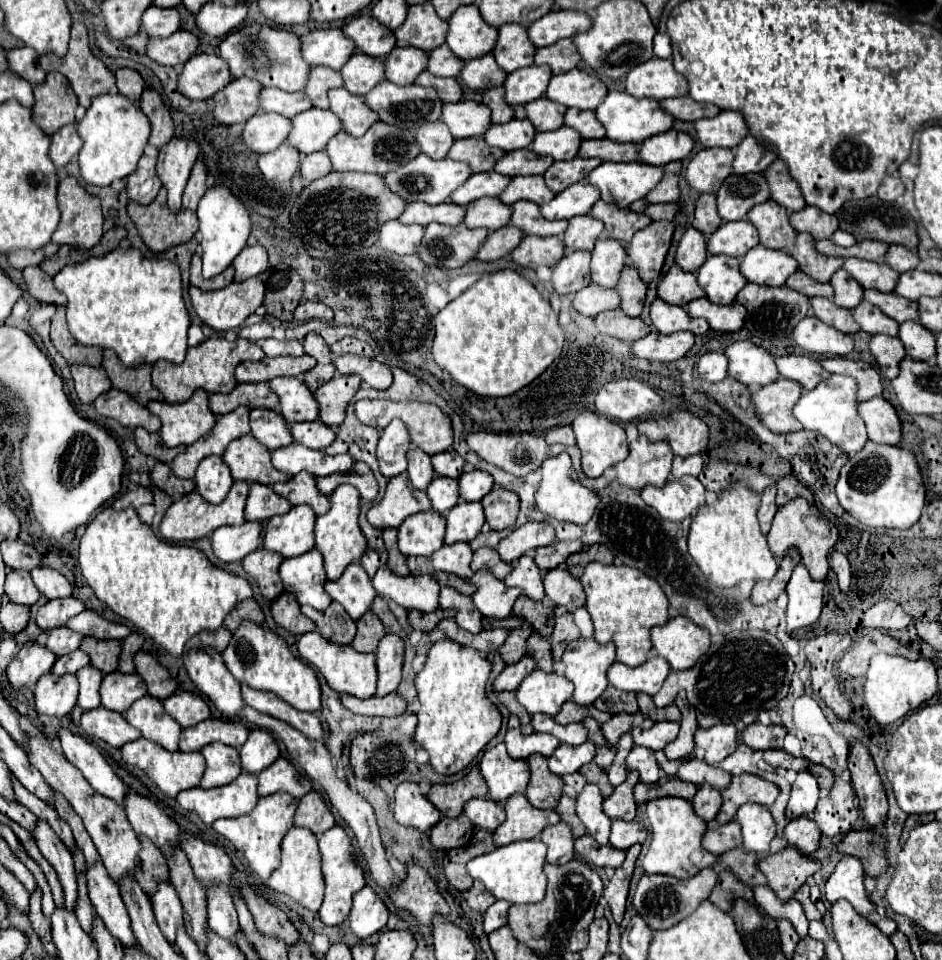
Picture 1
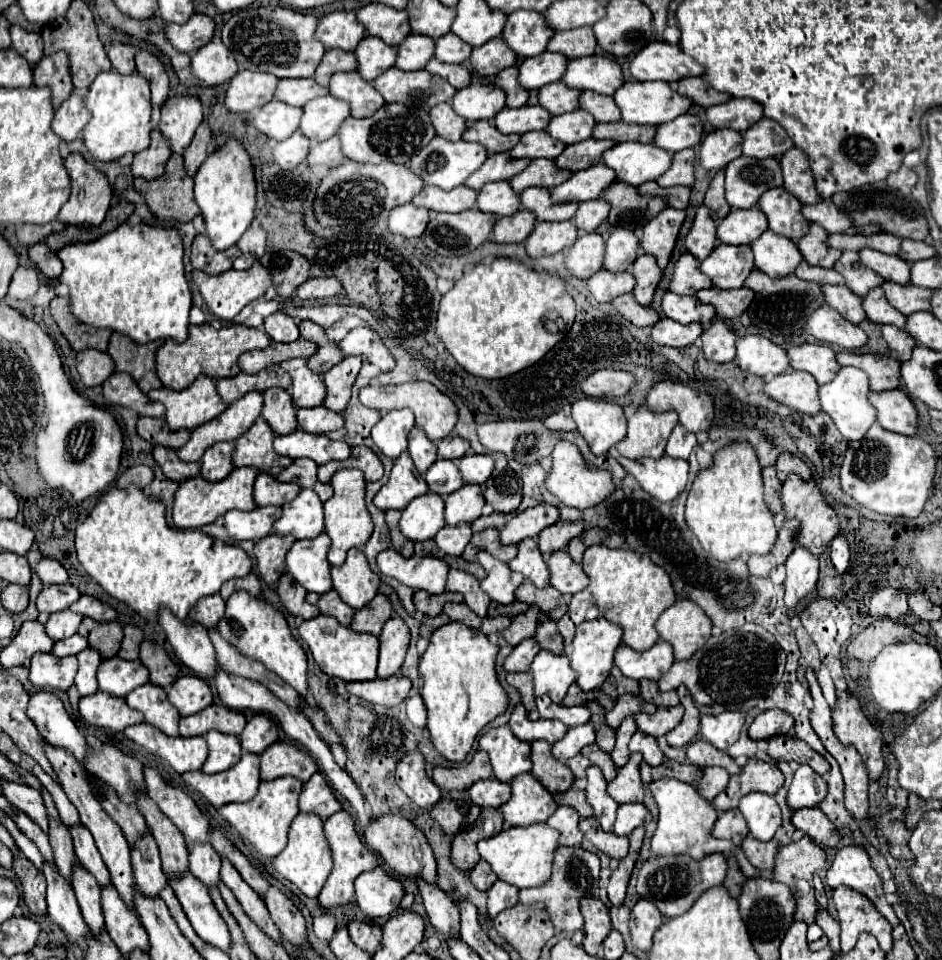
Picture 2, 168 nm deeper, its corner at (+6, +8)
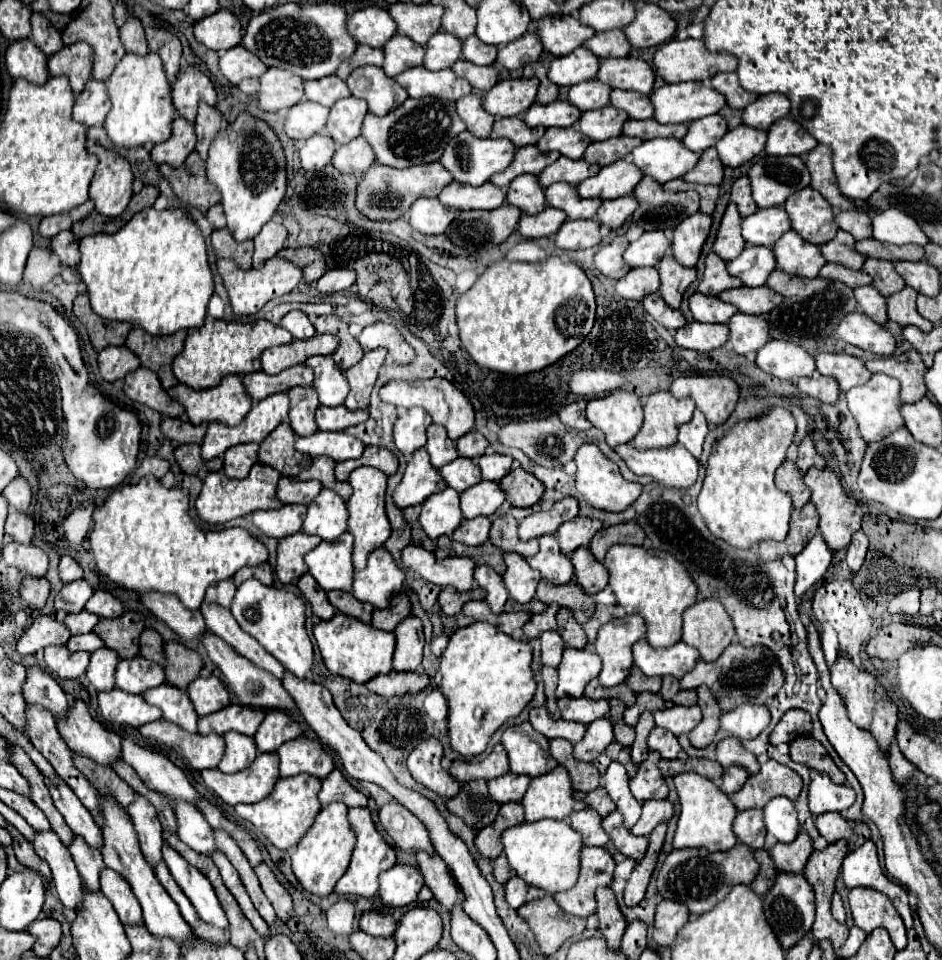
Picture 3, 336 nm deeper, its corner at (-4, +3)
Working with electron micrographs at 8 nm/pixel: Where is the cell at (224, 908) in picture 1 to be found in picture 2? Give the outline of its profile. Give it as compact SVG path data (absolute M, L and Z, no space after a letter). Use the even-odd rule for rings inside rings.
M210 843L206 845L186 845L190 849L190 871L206 885L216 885L220 881L220 857L214 853Z

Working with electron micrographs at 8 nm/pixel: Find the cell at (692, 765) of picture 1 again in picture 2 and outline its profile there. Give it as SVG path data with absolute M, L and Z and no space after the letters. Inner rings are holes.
M694 741L688 745L688 763L692 765L698 765L698 767L710 767L710 765L718 765L718 767L724 767L730 775L738 775L742 771L740 765L736 765L736 761L724 753L724 751L718 751L714 749L714 745L710 745L708 741Z

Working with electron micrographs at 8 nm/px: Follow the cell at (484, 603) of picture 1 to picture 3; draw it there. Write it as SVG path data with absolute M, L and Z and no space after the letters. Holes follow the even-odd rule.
M504 554L506 572L504 572L504 584L512 600L520 604L528 604L534 598L536 586L540 582L538 570L532 570L524 558L518 554Z

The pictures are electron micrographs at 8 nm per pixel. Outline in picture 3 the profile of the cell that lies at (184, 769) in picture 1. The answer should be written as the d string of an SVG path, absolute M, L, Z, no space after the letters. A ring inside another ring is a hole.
M164 720L144 724L138 728L138 732L144 738L154 738L156 742L162 742L168 748L172 748L174 752L182 754L196 770L216 768L224 754L224 738L222 736L218 736L218 734L208 734L208 736L188 734L188 732L180 730L178 726L164 722Z

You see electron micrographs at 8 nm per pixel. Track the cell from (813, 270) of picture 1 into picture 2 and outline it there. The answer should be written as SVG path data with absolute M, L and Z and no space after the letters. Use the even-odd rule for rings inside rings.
M812 223L810 227L810 233L804 235L800 241L798 241L798 249L802 251L804 259L810 263L810 265L820 265L820 267L832 267L838 257L842 255L842 251L838 249L830 249L830 245L826 245L826 229L822 229L820 225Z

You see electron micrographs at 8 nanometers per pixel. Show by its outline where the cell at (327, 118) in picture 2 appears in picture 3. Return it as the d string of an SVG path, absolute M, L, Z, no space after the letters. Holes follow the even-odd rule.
M354 96L342 98L330 108L324 130L336 144L346 144L352 138L360 136L360 126L366 112L368 112L368 106L364 100Z

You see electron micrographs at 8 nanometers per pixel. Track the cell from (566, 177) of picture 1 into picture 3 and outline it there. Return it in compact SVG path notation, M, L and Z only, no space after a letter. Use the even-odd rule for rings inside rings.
M624 136L592 142L584 152L584 160L590 164L608 166L620 158L626 158L632 152L632 148L636 148L638 144L640 144L640 138L624 138Z

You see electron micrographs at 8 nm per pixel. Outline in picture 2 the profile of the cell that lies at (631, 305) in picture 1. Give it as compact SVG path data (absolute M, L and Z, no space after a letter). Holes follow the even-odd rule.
M642 253L632 265L632 275L636 277L636 287L632 291L636 301L642 305L650 305L654 299L656 287L662 281L664 271L658 267L658 263L654 261L652 255Z

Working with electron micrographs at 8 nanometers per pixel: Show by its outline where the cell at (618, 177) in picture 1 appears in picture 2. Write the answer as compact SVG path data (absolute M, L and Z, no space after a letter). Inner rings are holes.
M618 143L602 155L604 163L612 167L618 175L618 181L628 185L642 185L646 181L658 179L666 169L670 169L672 155L666 149L656 147L654 143Z

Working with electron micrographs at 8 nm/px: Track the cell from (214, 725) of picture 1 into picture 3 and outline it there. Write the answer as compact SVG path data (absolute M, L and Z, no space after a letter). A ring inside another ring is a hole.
M230 704L228 708L222 708L220 712L212 712L208 716L202 716L198 720L198 734L226 734L230 730L254 736L258 726L262 724L266 712L264 710L252 710L240 704Z

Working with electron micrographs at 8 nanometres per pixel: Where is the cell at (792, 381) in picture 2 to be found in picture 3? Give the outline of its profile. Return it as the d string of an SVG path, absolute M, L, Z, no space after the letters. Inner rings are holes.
M806 376L806 378L800 378L796 382L796 388L810 396L810 398L816 398L824 404L834 404L838 400L838 382L834 378L828 378L828 376Z

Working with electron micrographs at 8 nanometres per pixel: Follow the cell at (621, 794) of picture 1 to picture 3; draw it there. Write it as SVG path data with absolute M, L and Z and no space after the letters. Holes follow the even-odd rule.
M650 752L648 758L638 766L636 776L630 780L630 792L640 802L664 800L668 796L668 786L656 766L658 760L660 760L660 754Z

